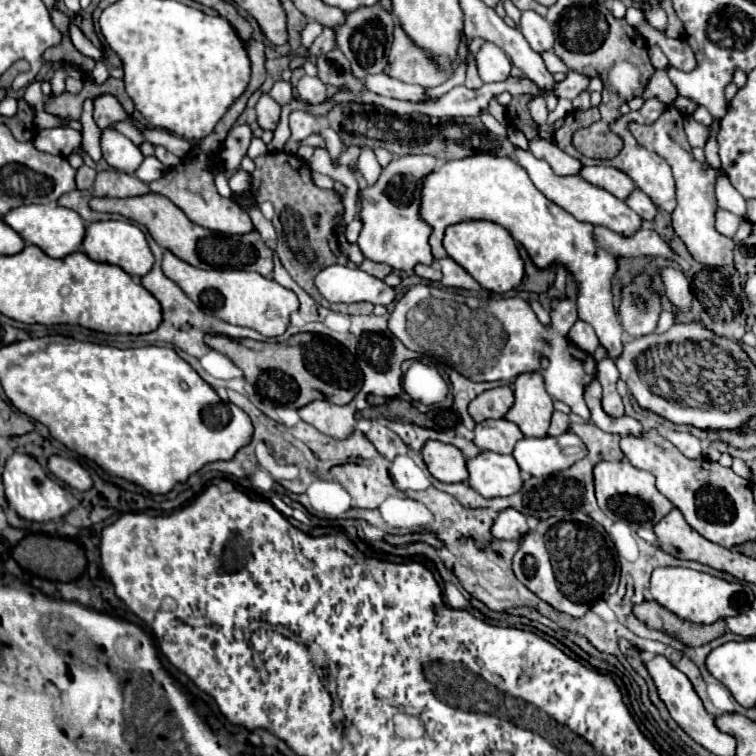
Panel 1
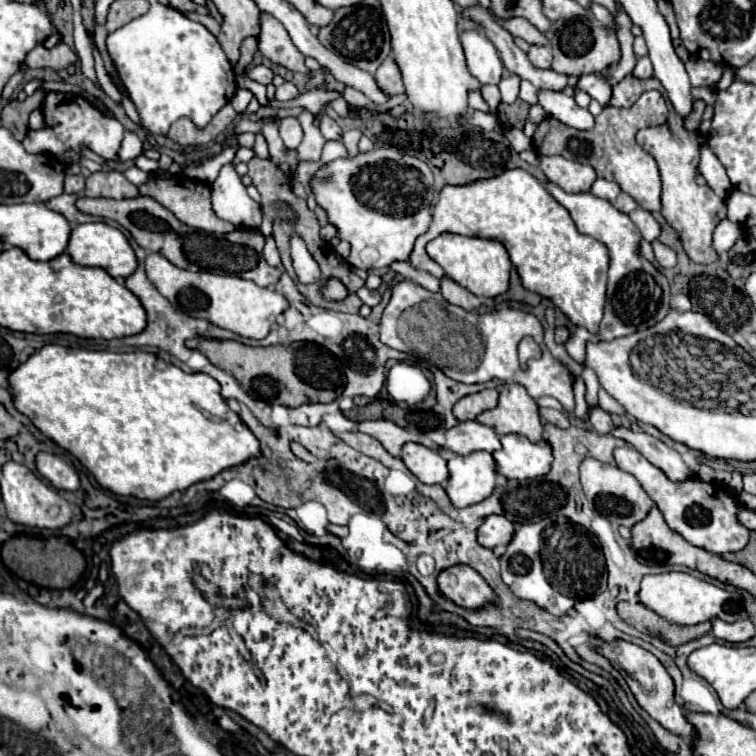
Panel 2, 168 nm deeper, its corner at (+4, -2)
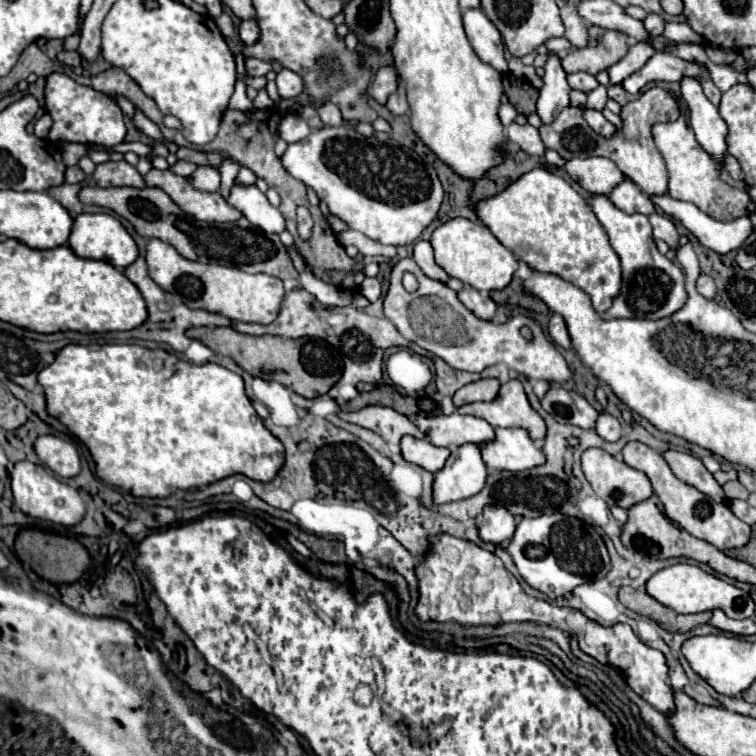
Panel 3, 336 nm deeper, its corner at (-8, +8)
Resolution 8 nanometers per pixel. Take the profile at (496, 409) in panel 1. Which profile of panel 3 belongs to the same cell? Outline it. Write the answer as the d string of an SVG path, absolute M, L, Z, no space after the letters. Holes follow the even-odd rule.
M482 378L482 380L476 380L476 382L460 388L454 394L452 402L454 402L454 406L464 406L470 402L480 402L480 400L490 402L498 396L498 390L500 390L500 382L496 378Z

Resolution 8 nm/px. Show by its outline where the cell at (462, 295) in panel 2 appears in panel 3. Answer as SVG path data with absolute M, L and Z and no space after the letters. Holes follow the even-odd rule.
M464 288L464 290L458 294L458 298L460 298L460 302L462 302L472 314L480 316L482 320L492 320L494 314L496 314L496 304L494 304L488 296L480 294L480 292L474 290L474 288Z

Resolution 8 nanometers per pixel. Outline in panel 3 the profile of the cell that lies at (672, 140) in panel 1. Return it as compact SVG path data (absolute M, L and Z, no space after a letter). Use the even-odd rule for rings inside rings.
M682 112L674 124L654 124L652 136L654 136L654 142L656 142L660 154L666 162L666 168L668 168L668 176L670 176L668 194L672 198L692 202L702 212L706 212L708 216L722 220L722 222L736 220L740 216L748 216L748 212L750 212L748 210L750 208L748 194L738 188L732 188L720 180L720 166L696 142L694 132L688 124L686 112Z

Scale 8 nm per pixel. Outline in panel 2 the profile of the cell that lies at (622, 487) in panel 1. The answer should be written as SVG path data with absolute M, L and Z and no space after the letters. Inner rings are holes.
M586 458L580 466L580 482L582 482L582 488L584 488L584 494L588 498L588 502L602 514L606 516L614 528L618 526L628 526L632 528L636 522L642 522L646 516L648 516L648 510L652 510L654 502L652 498L644 492L644 488L640 486L640 482L620 470L618 466L612 466L612 464L602 464L594 458Z

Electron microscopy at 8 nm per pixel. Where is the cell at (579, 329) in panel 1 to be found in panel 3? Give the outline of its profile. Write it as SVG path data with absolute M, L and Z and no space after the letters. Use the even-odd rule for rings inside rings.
M552 314L550 322L548 322L548 336L560 348L566 348L566 350L572 348L572 342L570 342L570 336L568 336L568 330L566 330L566 322L560 314Z

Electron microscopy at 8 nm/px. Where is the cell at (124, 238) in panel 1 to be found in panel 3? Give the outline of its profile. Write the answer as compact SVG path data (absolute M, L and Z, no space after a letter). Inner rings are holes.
M80 214L74 218L74 226L68 238L68 246L80 258L92 260L106 260L116 270L124 270L138 258L138 248L126 228L110 214Z

